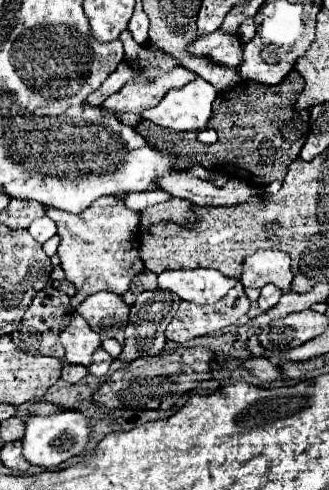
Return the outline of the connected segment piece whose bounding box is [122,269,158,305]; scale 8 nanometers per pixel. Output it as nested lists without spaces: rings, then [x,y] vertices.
[[[144,269],[142,273],[138,273],[138,275],[134,277],[128,293],[124,293],[122,297],[124,297],[124,301],[126,301],[128,305],[134,305],[134,303],[136,303],[136,297],[138,297],[142,291],[148,291],[148,289],[150,289],[150,291],[158,289],[158,283],[156,283],[156,273]]]

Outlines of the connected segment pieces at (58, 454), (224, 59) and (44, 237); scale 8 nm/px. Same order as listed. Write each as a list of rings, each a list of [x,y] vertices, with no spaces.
[[[62,411],[48,417],[30,417],[26,421],[26,431],[22,437],[22,453],[30,465],[36,467],[60,467],[64,461],[82,453],[90,439],[90,425],[80,411]]]
[[[222,31],[204,35],[202,39],[188,45],[188,51],[194,57],[206,57],[222,67],[238,67],[242,59],[242,43],[238,41],[238,37]]]
[[[40,217],[36,221],[32,221],[32,225],[28,227],[28,233],[38,241],[38,243],[46,243],[50,237],[56,235],[56,223],[50,217]]]

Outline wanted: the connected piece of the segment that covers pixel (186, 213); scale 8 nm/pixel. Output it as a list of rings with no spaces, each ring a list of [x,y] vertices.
[[[170,199],[166,203],[158,203],[154,207],[148,207],[140,213],[140,225],[142,227],[148,227],[150,223],[154,221],[174,221],[174,223],[180,223],[180,225],[186,225],[190,223],[194,217],[192,217],[192,203],[186,201],[186,199]]]

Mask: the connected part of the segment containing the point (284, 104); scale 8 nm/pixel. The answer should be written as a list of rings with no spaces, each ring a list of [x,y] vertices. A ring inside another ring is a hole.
[[[292,69],[292,73],[288,73],[288,77],[276,87],[260,85],[254,81],[240,81],[240,85],[228,91],[220,91],[220,103],[214,101],[210,121],[210,127],[218,131],[218,141],[212,145],[200,143],[192,131],[176,133],[172,129],[158,127],[152,121],[142,121],[136,131],[144,135],[156,149],[162,149],[164,153],[186,161],[178,165],[180,171],[186,171],[192,163],[226,175],[228,179],[240,179],[248,181],[248,185],[262,187],[286,177],[288,165],[298,157],[308,137],[310,111],[296,109],[296,97],[300,95],[302,87],[304,79]]]

